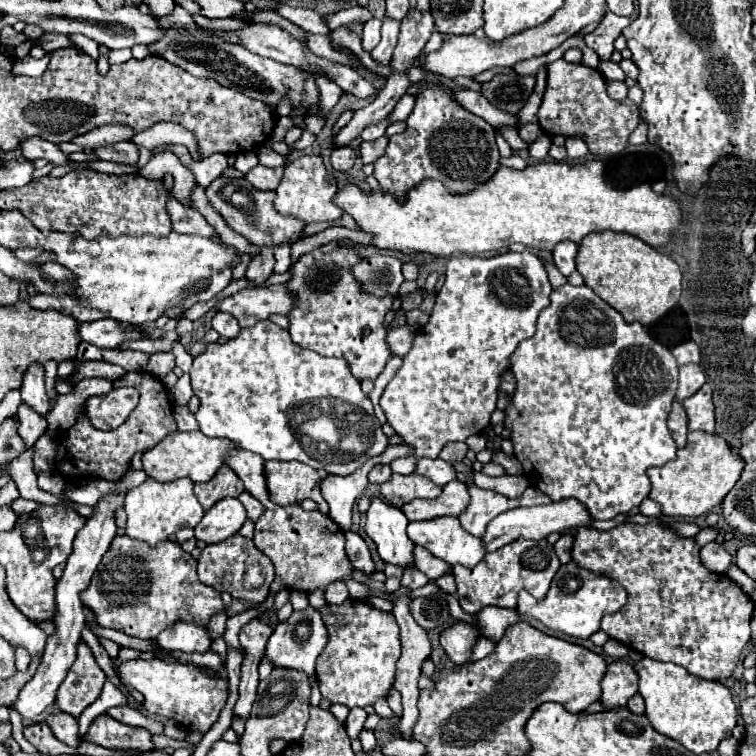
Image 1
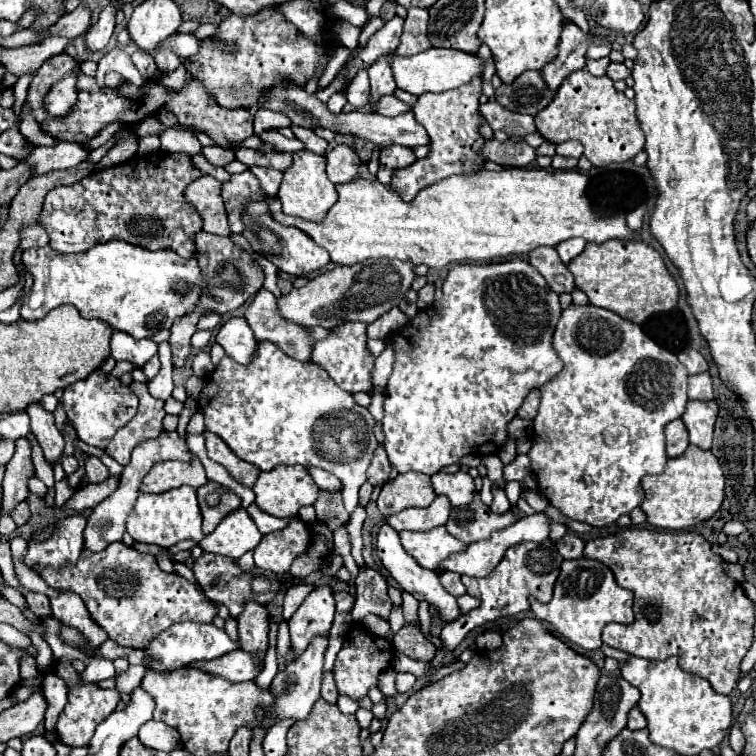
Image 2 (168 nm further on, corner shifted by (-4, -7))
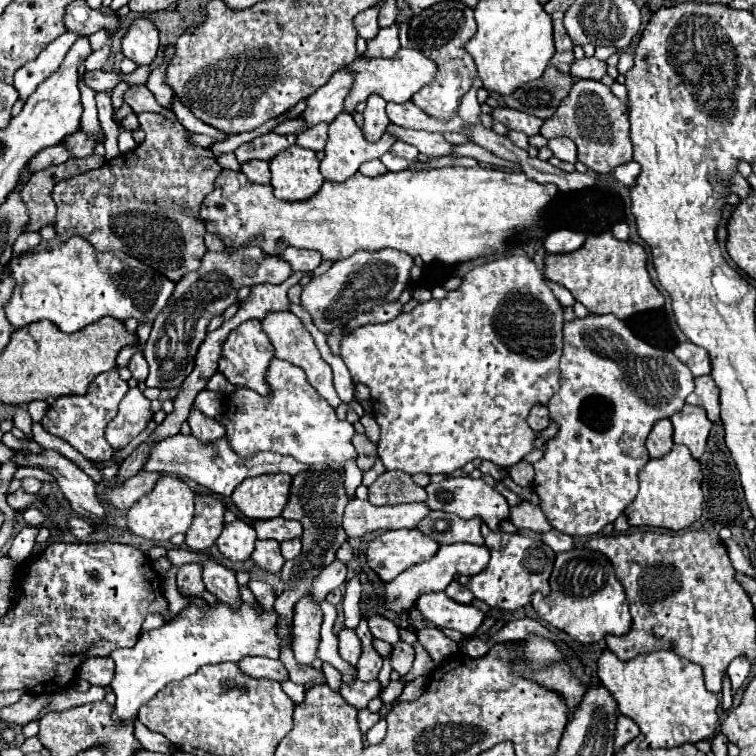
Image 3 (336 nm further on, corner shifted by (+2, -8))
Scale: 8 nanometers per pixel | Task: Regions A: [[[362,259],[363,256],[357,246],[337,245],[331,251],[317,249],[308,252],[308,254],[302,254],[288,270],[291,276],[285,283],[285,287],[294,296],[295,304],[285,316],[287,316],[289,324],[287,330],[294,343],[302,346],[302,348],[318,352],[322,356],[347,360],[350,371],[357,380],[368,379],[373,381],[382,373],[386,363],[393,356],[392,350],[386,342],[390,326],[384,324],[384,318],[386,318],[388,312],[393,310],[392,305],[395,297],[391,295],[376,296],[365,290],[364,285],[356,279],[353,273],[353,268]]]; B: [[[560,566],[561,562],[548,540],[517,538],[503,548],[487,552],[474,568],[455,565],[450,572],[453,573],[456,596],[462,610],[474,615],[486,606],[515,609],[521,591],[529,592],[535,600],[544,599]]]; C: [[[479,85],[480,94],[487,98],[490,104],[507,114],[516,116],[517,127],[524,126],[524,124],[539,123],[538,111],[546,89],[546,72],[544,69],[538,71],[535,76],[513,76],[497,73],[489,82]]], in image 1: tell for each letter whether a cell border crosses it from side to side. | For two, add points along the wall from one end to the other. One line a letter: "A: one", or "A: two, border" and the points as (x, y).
A: one
B: one
C: two, border (535, 76), (533, 90), (521, 108), (514, 114)

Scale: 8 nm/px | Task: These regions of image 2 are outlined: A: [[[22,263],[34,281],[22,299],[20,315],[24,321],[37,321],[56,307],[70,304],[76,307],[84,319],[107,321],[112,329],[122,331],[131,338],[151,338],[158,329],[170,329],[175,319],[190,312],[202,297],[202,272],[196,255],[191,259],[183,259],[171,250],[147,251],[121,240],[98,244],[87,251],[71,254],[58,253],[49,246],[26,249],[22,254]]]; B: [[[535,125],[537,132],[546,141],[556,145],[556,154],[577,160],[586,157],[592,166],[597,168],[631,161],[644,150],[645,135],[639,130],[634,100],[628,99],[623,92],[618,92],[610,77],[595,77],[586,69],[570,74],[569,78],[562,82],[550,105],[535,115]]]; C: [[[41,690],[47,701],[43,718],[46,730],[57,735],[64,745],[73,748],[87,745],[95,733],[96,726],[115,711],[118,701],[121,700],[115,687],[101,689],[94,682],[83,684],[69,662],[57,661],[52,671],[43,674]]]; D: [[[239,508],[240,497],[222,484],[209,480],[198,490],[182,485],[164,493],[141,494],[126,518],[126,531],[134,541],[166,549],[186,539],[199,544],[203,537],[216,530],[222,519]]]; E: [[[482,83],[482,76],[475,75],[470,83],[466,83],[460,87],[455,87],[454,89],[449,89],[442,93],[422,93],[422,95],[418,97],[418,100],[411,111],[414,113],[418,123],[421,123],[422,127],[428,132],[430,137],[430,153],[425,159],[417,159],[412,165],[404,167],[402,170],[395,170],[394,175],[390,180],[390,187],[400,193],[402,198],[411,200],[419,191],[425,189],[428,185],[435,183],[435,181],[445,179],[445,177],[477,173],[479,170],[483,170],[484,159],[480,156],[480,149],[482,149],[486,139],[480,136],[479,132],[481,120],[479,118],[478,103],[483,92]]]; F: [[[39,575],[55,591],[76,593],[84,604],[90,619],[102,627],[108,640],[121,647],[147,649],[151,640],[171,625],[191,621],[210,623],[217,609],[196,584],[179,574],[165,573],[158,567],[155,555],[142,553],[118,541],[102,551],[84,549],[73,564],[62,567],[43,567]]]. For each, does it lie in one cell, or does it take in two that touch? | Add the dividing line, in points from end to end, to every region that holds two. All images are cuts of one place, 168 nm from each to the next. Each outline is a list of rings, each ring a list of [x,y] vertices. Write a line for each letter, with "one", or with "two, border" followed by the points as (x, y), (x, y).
A: one
B: two, border (556, 145), (564, 140), (577, 140), (583, 147), (583, 156)
C: two, border (53, 669), (67, 686), (67, 700), (54, 724), (54, 732)
D: two, border (197, 490), (197, 503), (202, 518), (201, 531), (205, 535)
E: one
F: one

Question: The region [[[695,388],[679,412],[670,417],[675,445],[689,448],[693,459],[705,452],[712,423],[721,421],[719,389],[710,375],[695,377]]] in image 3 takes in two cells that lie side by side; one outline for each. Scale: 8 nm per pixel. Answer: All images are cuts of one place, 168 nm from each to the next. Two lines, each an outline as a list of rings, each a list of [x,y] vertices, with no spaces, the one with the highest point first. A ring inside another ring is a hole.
[[[710,375],[695,377],[694,383],[694,391],[688,394],[685,404],[704,408],[712,423],[720,422],[719,389],[716,383],[711,380]]]
[[[685,404],[669,420],[673,425],[675,445],[688,447],[693,459],[700,459],[705,452],[709,432],[712,429],[712,421],[704,408]]]

